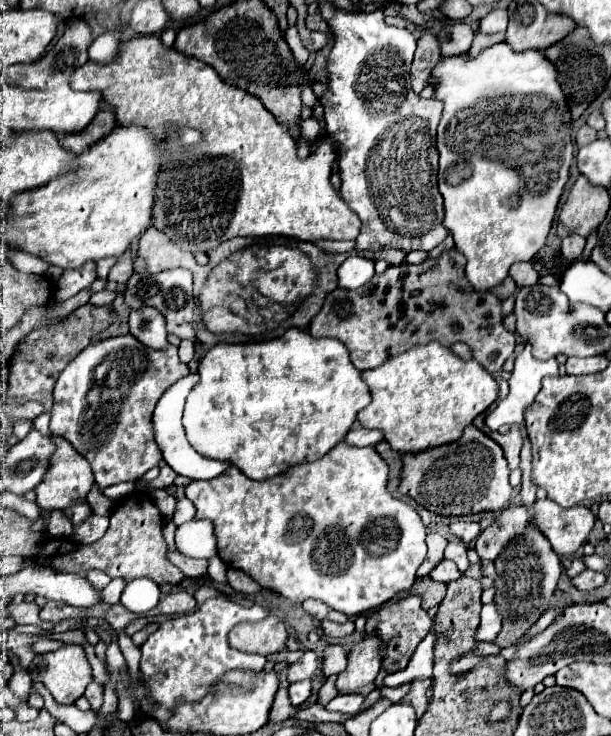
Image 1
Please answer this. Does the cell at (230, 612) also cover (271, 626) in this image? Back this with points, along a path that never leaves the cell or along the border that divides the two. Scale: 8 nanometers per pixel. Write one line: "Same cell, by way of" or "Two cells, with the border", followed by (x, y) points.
Two cells, with the border (266, 656), (234, 649), (230, 645), (228, 635), (240, 623), (261, 621), (272, 615)

